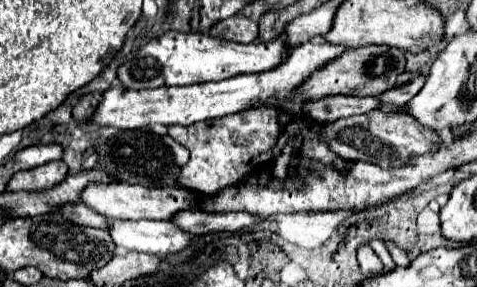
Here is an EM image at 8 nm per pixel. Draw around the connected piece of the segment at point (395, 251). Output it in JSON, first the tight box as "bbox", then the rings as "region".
{"bbox":[384,241,410,267],"region":[[[384,241],[384,245],[386,245],[386,249],[390,251],[390,255],[392,255],[392,259],[394,259],[394,263],[396,263],[396,265],[404,267],[404,265],[408,265],[408,263],[410,263],[410,261],[408,261],[408,257],[406,257],[406,253],[404,253],[396,243]]]}

